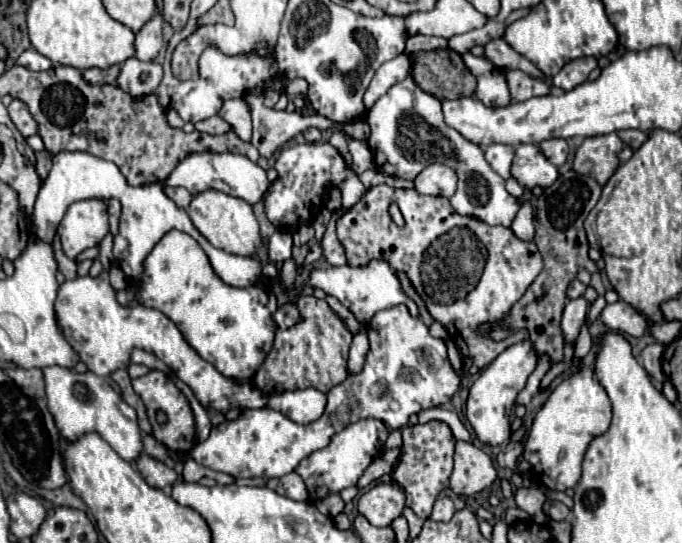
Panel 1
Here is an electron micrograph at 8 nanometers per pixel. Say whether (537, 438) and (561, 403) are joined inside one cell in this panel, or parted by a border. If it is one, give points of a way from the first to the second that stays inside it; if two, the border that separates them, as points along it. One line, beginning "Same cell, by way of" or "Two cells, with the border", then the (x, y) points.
Same cell, by way of (544, 420)

